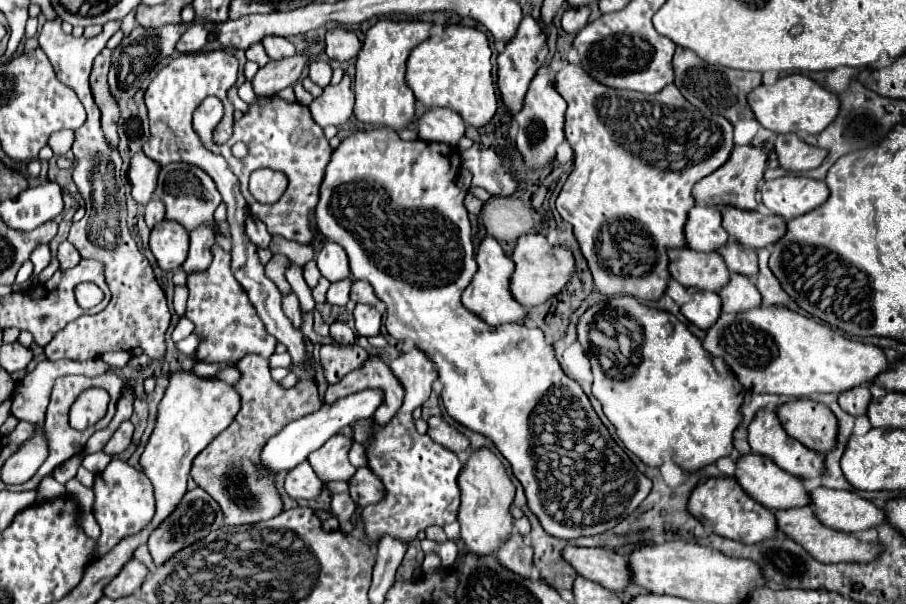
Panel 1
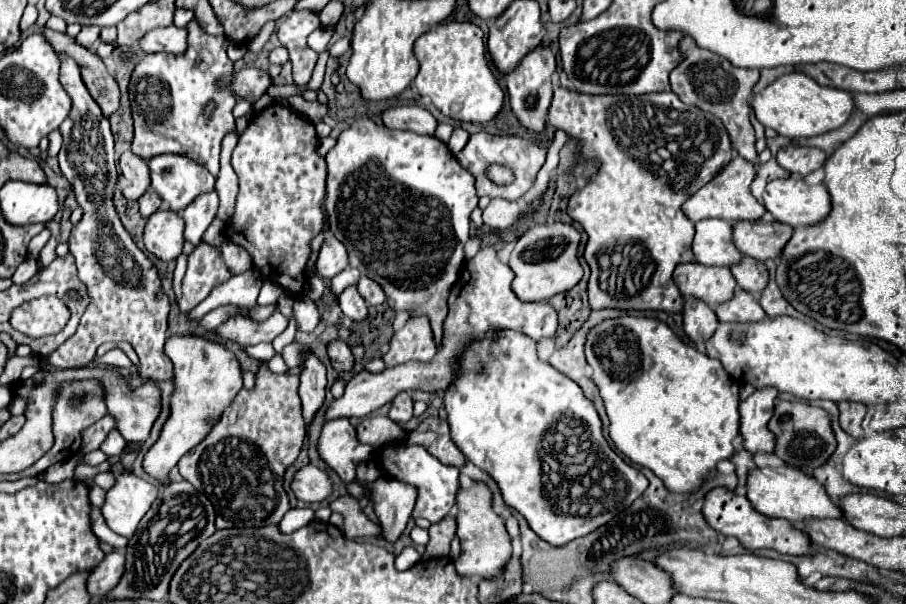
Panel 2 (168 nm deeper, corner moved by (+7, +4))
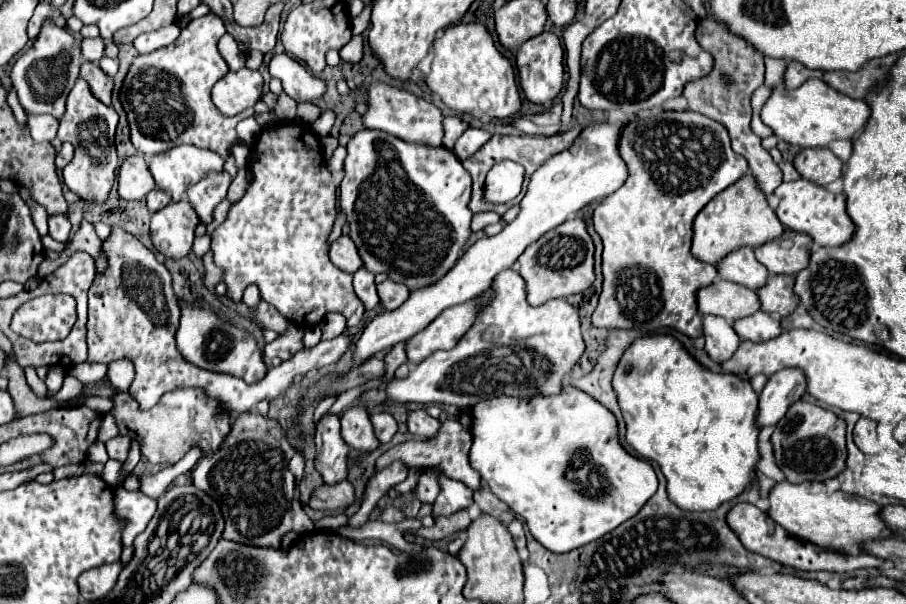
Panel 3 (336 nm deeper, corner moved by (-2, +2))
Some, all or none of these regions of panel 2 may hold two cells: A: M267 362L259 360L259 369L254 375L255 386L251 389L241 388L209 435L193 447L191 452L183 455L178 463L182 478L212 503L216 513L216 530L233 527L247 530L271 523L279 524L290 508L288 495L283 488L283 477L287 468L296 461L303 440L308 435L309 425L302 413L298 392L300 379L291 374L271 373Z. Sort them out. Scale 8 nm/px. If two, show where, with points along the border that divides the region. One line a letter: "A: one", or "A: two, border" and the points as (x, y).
A: one

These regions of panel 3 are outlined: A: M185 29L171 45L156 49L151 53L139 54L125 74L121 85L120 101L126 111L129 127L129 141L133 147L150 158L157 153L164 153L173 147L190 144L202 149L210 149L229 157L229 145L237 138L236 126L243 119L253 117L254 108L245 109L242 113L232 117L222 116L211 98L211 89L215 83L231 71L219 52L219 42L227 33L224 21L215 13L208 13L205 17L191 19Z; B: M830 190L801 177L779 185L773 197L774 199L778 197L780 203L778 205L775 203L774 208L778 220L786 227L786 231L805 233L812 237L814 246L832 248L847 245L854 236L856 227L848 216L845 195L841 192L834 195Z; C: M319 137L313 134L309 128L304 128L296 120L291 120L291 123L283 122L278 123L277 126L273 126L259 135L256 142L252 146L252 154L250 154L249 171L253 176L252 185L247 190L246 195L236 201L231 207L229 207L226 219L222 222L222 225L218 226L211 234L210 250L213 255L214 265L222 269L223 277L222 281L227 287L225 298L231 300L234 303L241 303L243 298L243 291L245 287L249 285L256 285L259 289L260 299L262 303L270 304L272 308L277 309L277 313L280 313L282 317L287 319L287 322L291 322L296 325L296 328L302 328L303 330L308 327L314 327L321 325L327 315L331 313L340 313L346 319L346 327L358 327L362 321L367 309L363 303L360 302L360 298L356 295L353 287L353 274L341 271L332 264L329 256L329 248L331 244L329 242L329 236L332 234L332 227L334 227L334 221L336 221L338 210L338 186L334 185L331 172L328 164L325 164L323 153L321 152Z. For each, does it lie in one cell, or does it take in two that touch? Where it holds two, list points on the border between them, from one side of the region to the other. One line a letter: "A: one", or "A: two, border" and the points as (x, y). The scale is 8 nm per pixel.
A: one
B: one
C: one

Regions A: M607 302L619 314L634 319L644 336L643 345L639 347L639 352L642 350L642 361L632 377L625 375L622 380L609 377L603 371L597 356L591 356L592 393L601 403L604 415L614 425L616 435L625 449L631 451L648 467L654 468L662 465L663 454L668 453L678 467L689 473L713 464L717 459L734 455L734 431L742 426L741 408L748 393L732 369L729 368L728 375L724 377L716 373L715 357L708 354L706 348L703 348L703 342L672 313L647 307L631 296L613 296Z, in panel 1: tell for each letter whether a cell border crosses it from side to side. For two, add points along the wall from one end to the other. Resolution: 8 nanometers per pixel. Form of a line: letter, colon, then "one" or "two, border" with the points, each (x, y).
A: one

